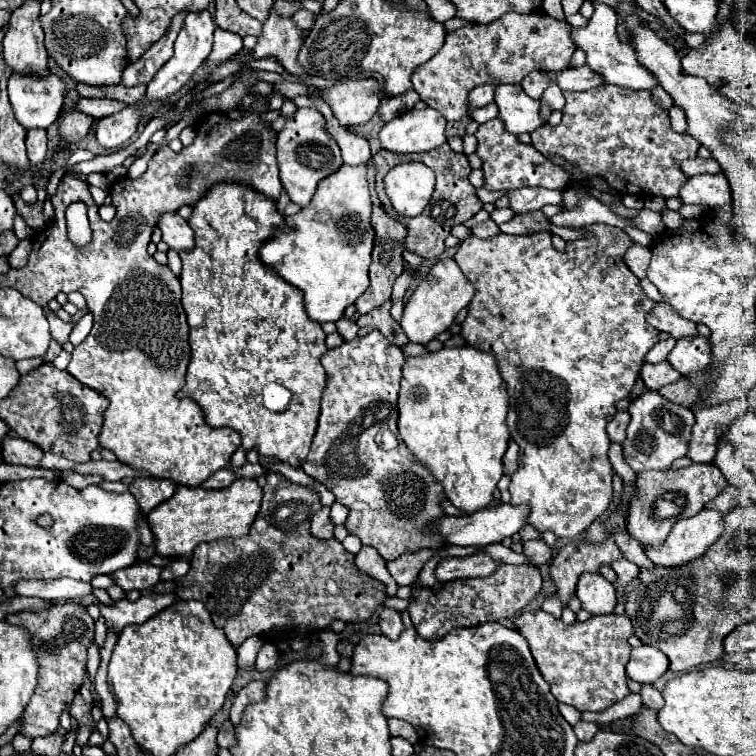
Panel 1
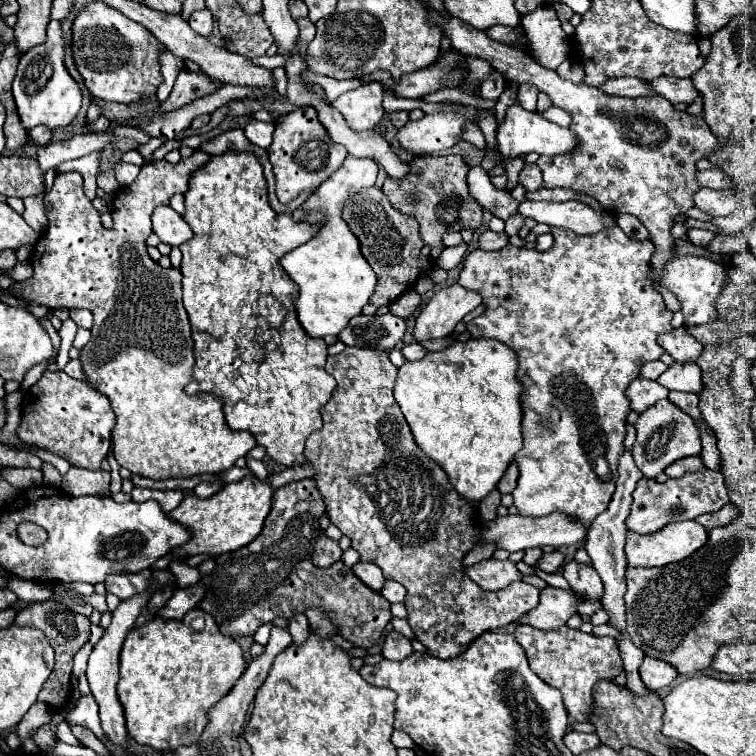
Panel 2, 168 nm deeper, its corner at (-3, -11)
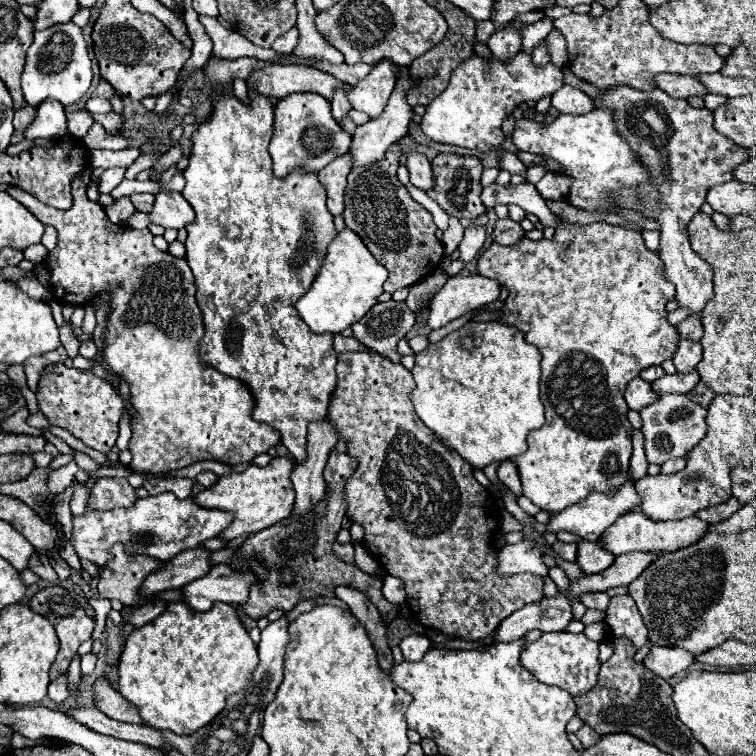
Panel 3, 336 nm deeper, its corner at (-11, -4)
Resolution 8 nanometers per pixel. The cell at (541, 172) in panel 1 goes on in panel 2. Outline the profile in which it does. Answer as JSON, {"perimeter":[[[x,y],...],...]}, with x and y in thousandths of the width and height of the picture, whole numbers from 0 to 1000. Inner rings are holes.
{"perimeter":[[[697,216],[692,221],[692,226],[687,229],[687,242],[697,247],[697,253],[708,253],[713,247],[718,247],[718,234],[716,234],[716,226],[708,216]]]}

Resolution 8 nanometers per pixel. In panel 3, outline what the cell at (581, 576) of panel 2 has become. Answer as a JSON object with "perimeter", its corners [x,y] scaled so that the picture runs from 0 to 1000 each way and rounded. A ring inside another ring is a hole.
{"perimeter":[[[769,717],[763,728],[763,746],[774,759],[792,759],[803,754],[811,746],[813,735],[798,725],[792,725],[787,717]]]}

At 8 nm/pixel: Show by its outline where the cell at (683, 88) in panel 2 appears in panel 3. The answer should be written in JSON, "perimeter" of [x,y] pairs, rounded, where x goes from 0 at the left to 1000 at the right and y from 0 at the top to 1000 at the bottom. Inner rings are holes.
{"perimeter":[[[940,98],[940,101],[919,101],[940,124],[954,124],[954,127],[985,127],[996,119],[999,108],[993,106],[980,106],[980,103],[962,103],[956,98]]]}

